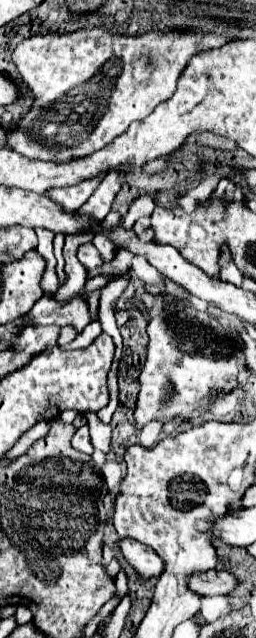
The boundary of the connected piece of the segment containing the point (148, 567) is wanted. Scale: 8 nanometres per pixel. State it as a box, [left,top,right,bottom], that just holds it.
[119,539,165,579]

